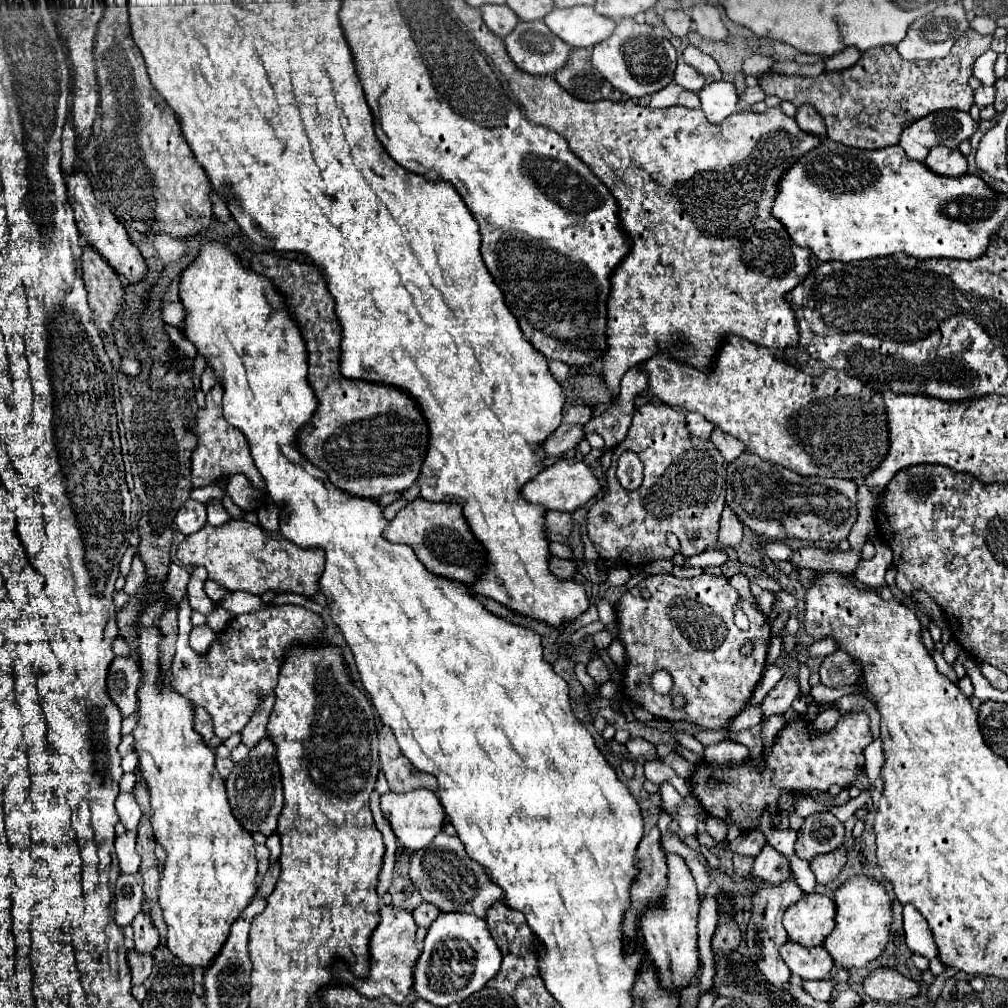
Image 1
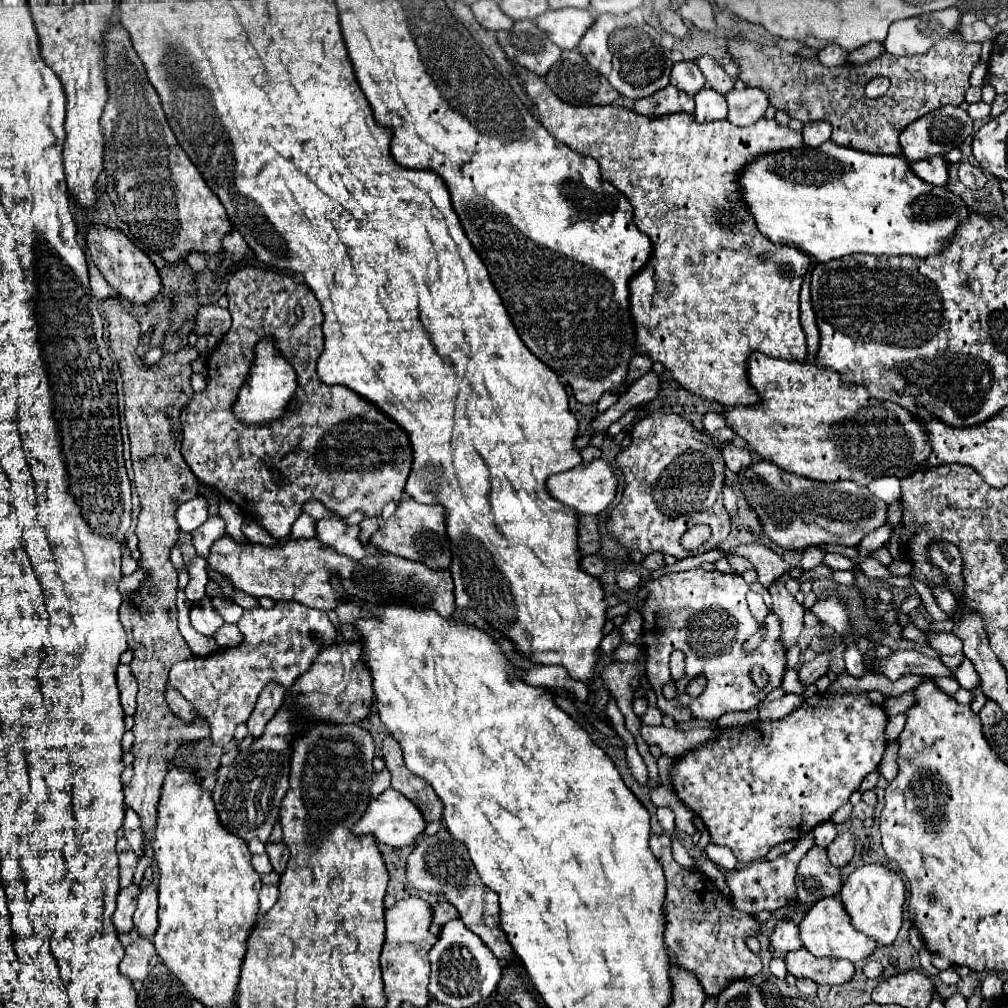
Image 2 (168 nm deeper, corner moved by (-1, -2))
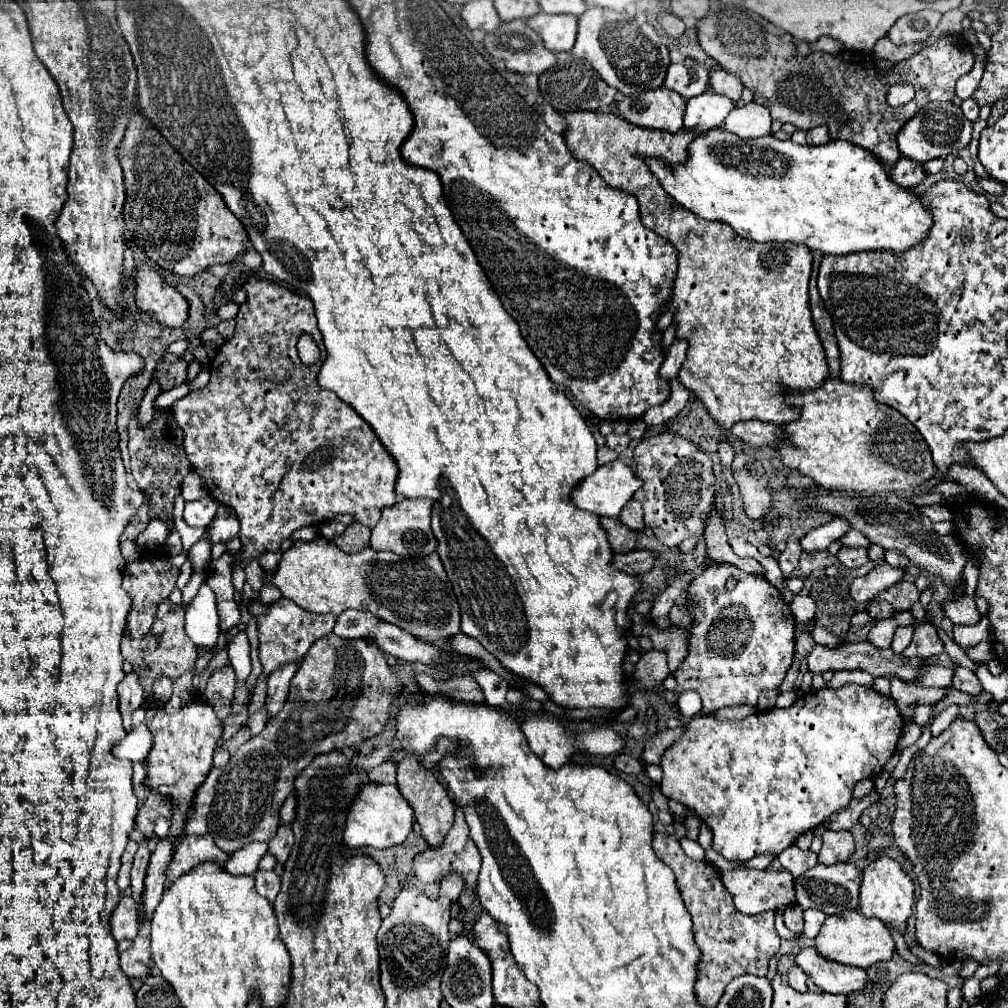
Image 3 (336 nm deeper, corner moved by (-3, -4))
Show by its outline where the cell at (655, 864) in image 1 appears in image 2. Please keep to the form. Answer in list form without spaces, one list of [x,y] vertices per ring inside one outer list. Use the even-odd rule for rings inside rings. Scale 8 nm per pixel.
[[[651,835],[649,845],[667,877],[665,943],[673,951],[679,967],[697,977],[705,997],[717,997],[731,981],[755,977],[761,971],[761,959],[749,951],[745,939],[759,935],[761,921],[755,915],[737,911],[703,873],[681,867],[671,855],[669,835]]]

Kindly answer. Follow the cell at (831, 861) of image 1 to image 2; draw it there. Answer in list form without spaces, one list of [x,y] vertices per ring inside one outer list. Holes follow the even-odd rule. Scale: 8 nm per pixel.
[[[839,833],[833,843],[827,845],[827,855],[829,861],[835,867],[845,867],[855,853],[855,837],[851,833]]]

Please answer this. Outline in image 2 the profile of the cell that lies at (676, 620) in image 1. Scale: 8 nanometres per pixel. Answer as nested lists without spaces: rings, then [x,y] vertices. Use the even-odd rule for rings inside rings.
[[[699,567],[683,573],[669,573],[649,581],[649,597],[645,599],[645,605],[641,609],[643,621],[651,623],[643,627],[643,645],[647,651],[647,681],[655,689],[657,707],[663,713],[671,715],[677,723],[711,723],[729,711],[749,711],[757,707],[767,693],[771,693],[775,687],[781,687],[787,667],[787,649],[781,639],[781,621],[773,611],[765,617],[763,623],[753,619],[745,601],[747,591],[751,589],[763,595],[767,607],[771,609],[771,595],[767,587],[763,587],[761,583],[749,585],[741,575],[725,575]],[[761,627],[765,627],[765,633],[759,649],[745,653],[743,643]],[[675,649],[685,653],[685,675],[677,681],[679,695],[667,701],[661,689],[667,681],[671,681],[669,655]],[[753,665],[761,665],[767,671],[767,687],[757,689],[753,685],[749,677]],[[699,675],[707,679],[707,685],[699,697],[691,697],[683,687],[687,687],[687,683]]]

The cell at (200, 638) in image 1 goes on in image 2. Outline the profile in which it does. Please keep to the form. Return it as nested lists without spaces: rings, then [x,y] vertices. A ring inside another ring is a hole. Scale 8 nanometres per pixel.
[[[203,597],[195,605],[191,605],[189,619],[191,619],[193,629],[201,635],[207,635],[207,637],[213,637],[217,633],[217,629],[225,623],[223,617],[211,605],[211,597]]]

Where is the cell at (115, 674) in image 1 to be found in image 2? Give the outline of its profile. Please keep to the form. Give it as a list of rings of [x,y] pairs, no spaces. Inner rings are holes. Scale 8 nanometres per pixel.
[[[119,665],[117,669],[117,685],[121,691],[121,705],[125,715],[133,715],[135,713],[135,695],[137,695],[137,681],[131,673],[129,665]]]

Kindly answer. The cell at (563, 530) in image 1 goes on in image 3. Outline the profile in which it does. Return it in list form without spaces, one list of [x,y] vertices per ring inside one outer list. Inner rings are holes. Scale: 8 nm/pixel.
[[[601,517],[601,527],[607,533],[607,541],[615,555],[627,553],[635,547],[637,535],[633,531],[629,531],[629,527],[625,527],[617,517]]]

